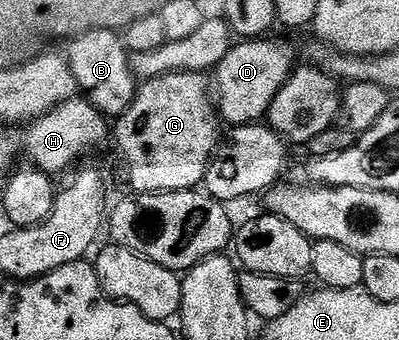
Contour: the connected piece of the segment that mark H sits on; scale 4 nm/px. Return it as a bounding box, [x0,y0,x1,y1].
[26,95,108,175]

